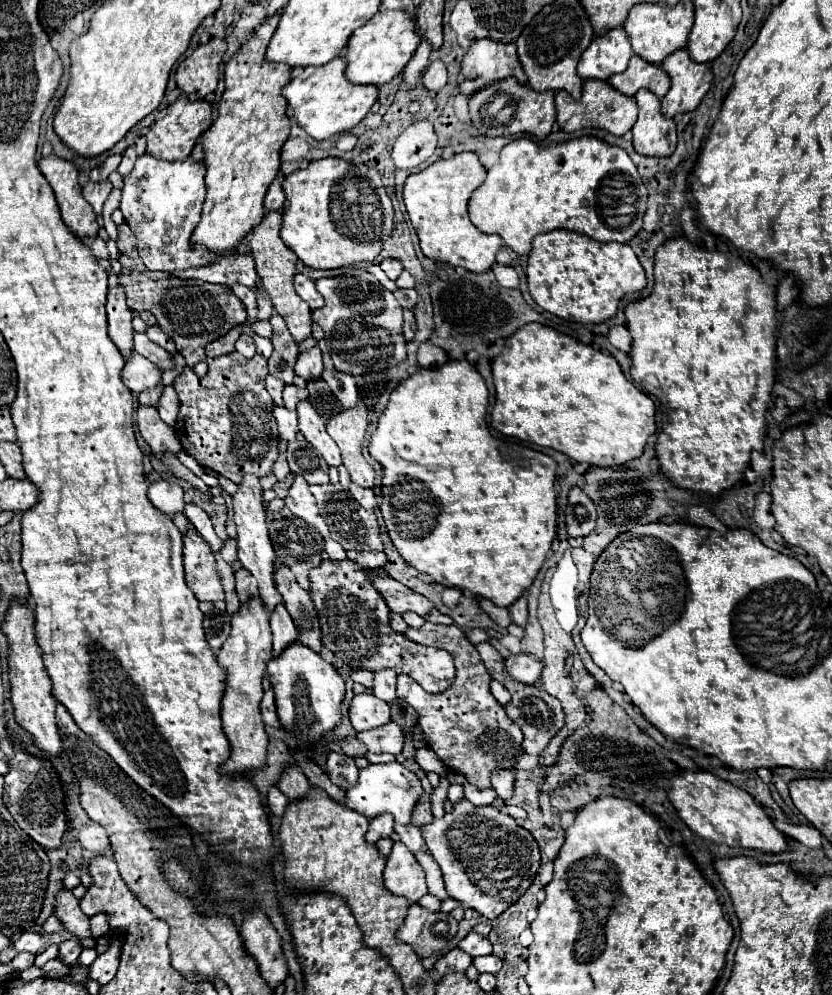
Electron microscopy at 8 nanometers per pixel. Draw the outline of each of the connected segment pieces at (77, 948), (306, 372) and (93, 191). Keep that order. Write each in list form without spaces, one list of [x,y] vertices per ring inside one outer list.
[[[73,936],[73,938],[69,938],[69,940],[65,940],[65,942],[59,944],[59,960],[63,960],[65,964],[71,966],[71,964],[77,962],[81,950],[83,950],[83,946],[81,946],[79,938]]]
[[[315,346],[315,348],[307,350],[307,352],[303,352],[303,354],[297,358],[295,372],[297,372],[297,376],[301,376],[301,378],[305,378],[305,380],[317,380],[317,378],[321,378],[321,372],[323,372],[321,350]]]
[[[103,180],[103,182],[87,182],[83,186],[83,196],[89,200],[89,204],[93,206],[95,214],[101,216],[103,214],[103,204],[111,192],[111,182],[109,180]]]

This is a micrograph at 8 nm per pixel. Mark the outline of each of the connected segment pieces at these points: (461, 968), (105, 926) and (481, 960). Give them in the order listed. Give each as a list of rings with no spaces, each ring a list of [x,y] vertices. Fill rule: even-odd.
[[[453,948],[451,952],[447,952],[445,956],[441,956],[437,960],[435,970],[443,978],[445,974],[451,974],[451,972],[467,972],[469,966],[471,966],[471,956],[465,954],[463,950],[459,950],[459,948]]]
[[[105,912],[91,916],[91,932],[93,932],[93,938],[99,938],[109,932],[109,916]]]
[[[489,954],[489,956],[477,956],[477,958],[473,958],[473,966],[475,966],[481,974],[483,974],[483,972],[497,974],[497,972],[501,970],[501,966],[503,966],[503,960],[497,958],[497,956],[493,956],[493,954]]]

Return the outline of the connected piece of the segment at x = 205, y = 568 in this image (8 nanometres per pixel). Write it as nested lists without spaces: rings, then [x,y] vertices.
[[[193,528],[183,536],[183,564],[185,582],[193,590],[197,600],[225,600],[221,576],[215,566],[215,556]]]

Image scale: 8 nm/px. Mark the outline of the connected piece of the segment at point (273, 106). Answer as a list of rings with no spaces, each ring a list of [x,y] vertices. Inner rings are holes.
[[[279,16],[267,18],[255,34],[249,38],[249,42],[225,64],[225,92],[219,100],[219,116],[211,124],[209,130],[201,134],[201,148],[203,148],[203,164],[207,168],[205,174],[205,186],[207,186],[207,198],[201,212],[201,222],[193,230],[191,246],[205,246],[209,252],[231,252],[237,248],[237,244],[253,230],[255,224],[259,224],[265,216],[263,210],[263,198],[273,182],[273,178],[279,172],[279,152],[283,142],[289,136],[289,118],[287,118],[287,100],[281,96],[283,86],[291,80],[289,72],[291,66],[287,64],[267,64],[265,62],[265,48],[277,28]]]

